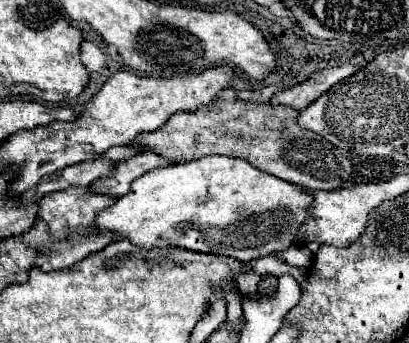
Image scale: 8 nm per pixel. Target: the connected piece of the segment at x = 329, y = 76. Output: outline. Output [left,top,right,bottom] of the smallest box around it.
[271,64,359,110]

